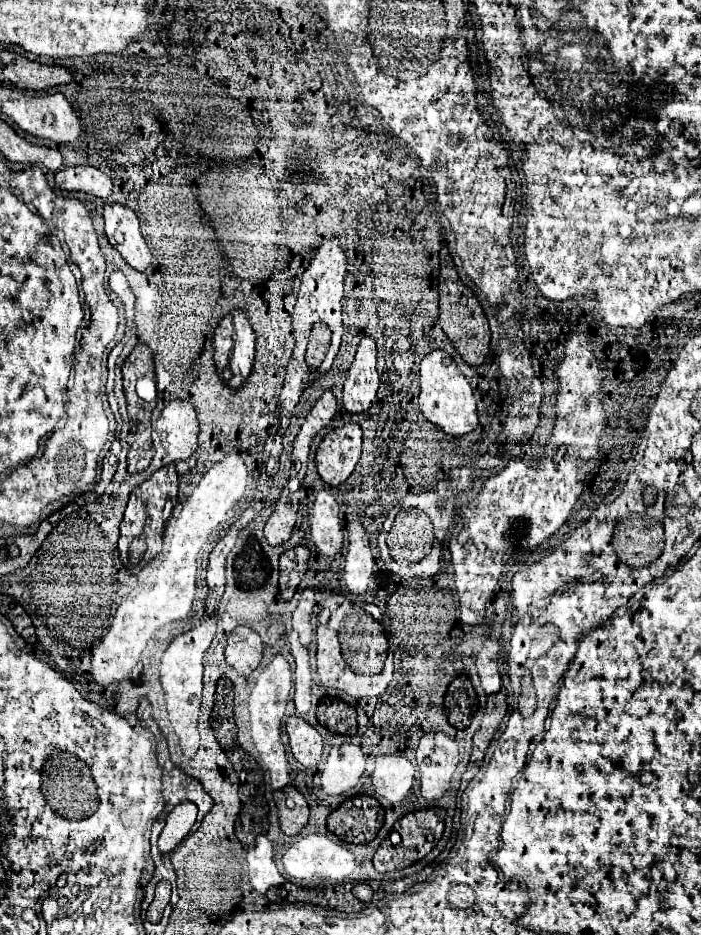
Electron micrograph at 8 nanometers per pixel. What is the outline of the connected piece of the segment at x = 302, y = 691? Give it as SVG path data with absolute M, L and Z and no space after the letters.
M289 636L291 654L295 658L295 694L293 702L299 714L307 714L311 708L311 662L309 652L297 640L297 636Z

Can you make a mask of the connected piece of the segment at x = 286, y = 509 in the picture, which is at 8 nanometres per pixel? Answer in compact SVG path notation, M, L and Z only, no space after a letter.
M275 506L273 514L265 524L265 538L271 546L279 546L289 540L291 530L295 526L297 506Z

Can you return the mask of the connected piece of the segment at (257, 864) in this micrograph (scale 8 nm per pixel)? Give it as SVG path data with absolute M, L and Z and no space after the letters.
M257 838L255 846L247 850L247 864L249 864L249 880L251 886L265 894L273 886L281 886L285 878L279 874L275 862L273 862L273 848L267 838Z

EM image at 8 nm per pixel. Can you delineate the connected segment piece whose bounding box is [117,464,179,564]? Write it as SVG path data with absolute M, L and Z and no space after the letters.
M167 464L163 468L159 468L151 478L147 478L141 486L133 488L131 496L129 496L129 504L125 508L125 518L121 522L121 536L119 536L119 544L117 550L121 554L121 560L129 560L129 544L131 540L137 540L143 536L145 544L147 544L147 552L143 556L143 560L139 564L145 564L147 560L151 560L159 550L161 550L161 538L163 538L163 526L169 518L171 508L175 506L177 500L177 486L179 486L179 476L175 470L175 464Z

